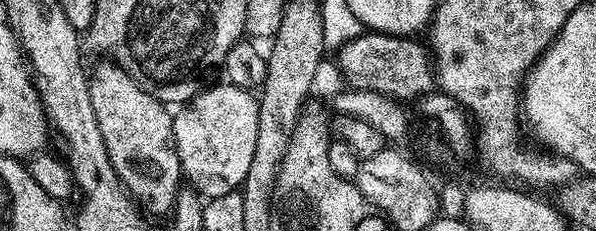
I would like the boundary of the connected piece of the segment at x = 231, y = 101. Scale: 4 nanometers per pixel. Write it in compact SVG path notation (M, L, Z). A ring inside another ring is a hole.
M214 83L203 89L188 107L179 108L173 118L174 146L189 188L206 199L235 192L246 180L256 151L258 97L240 86Z

